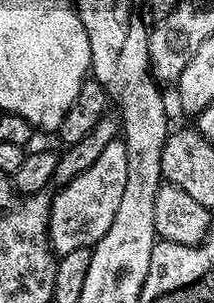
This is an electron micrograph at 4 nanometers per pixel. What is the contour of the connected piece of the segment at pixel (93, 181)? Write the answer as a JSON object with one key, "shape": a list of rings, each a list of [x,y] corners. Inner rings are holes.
{"shape":[[[114,141],[99,153],[99,161],[95,161],[80,172],[61,192],[51,199],[49,209],[49,242],[58,256],[71,253],[73,249],[92,248],[111,229],[111,221],[115,221],[115,209],[119,209],[119,201],[123,201],[123,189],[127,189],[127,149],[124,142]]]}

